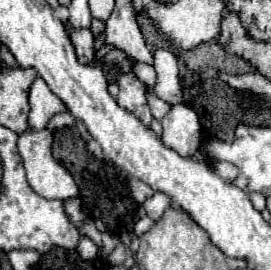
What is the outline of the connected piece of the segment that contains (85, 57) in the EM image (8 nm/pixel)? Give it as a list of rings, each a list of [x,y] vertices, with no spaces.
[[[64,20],[66,32],[76,48],[78,62],[80,64],[92,64],[96,58],[96,48],[94,48],[94,34],[90,28],[74,28],[68,20]]]

